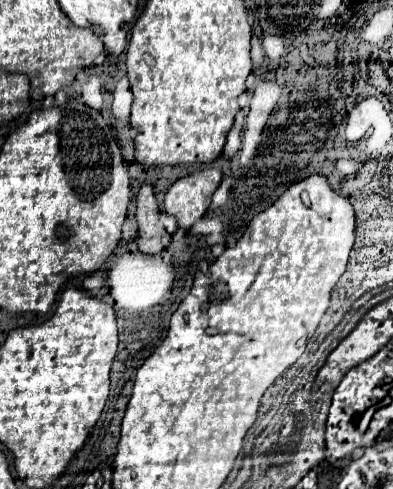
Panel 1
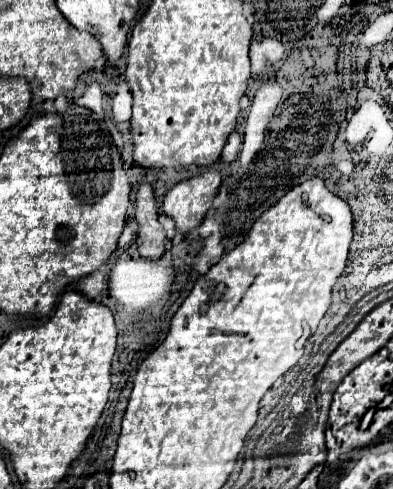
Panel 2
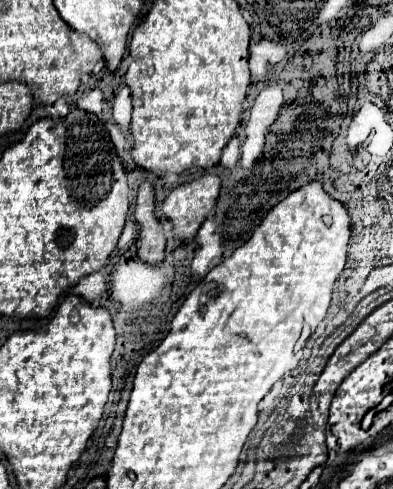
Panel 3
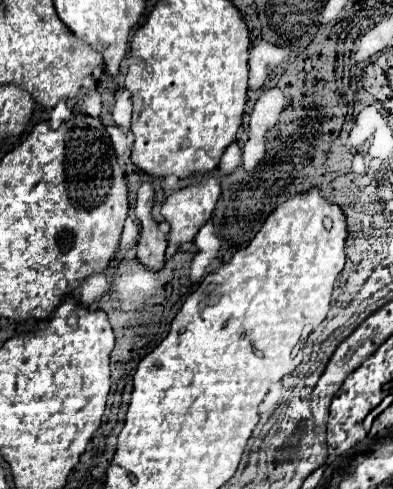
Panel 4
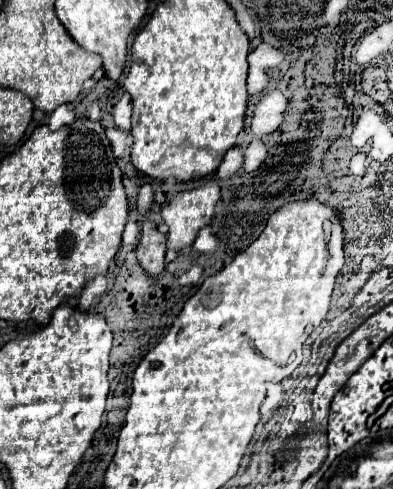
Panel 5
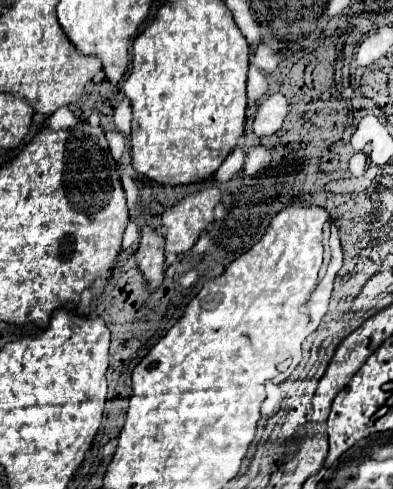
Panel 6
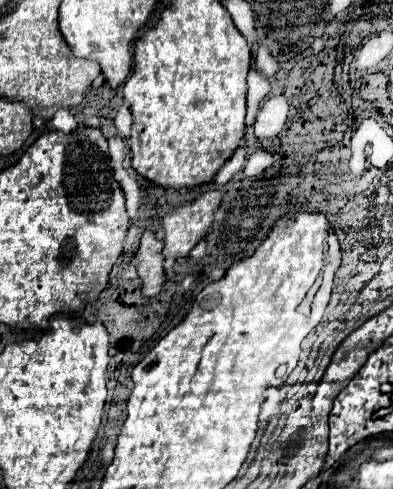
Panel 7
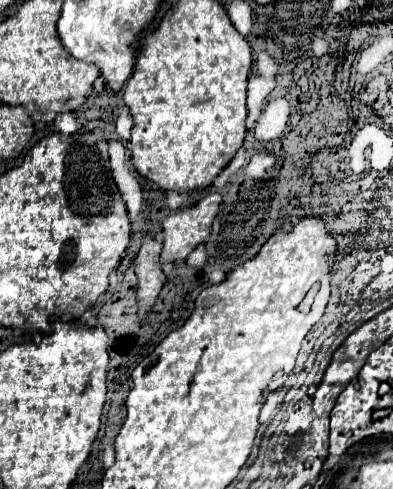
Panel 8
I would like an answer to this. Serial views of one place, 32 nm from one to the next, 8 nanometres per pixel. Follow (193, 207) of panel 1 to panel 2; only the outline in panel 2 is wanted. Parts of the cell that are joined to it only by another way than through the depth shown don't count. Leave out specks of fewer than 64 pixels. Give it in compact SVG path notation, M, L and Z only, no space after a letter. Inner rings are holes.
M218 170L202 172L194 178L182 180L164 196L162 210L176 222L176 230L190 234L206 216L212 206L214 194L220 188L222 176Z

